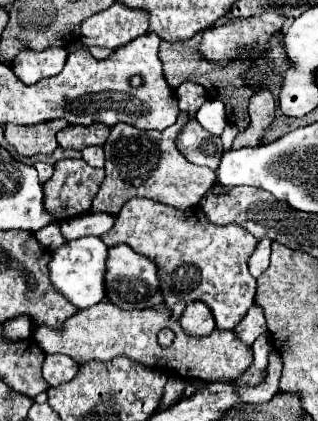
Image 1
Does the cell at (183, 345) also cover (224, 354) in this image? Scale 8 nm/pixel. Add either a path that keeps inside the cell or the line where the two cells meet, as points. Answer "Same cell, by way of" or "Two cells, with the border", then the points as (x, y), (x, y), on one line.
Same cell, by way of (203, 351)

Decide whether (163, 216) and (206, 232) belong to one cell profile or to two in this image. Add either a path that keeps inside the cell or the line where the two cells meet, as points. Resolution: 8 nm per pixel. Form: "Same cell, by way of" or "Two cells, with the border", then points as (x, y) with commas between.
Same cell, by way of (185, 227)

